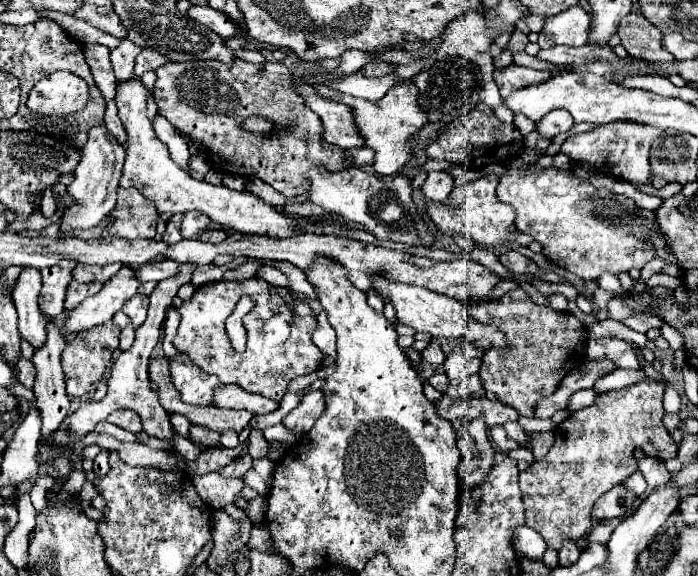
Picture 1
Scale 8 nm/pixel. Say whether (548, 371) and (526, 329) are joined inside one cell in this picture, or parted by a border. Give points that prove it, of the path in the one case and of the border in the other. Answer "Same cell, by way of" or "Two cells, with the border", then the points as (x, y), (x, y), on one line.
Same cell, by way of (544, 346)

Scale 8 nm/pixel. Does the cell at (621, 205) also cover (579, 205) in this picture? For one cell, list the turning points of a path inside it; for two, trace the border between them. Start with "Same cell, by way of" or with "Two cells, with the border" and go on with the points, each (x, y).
Same cell, by way of (600, 204)

